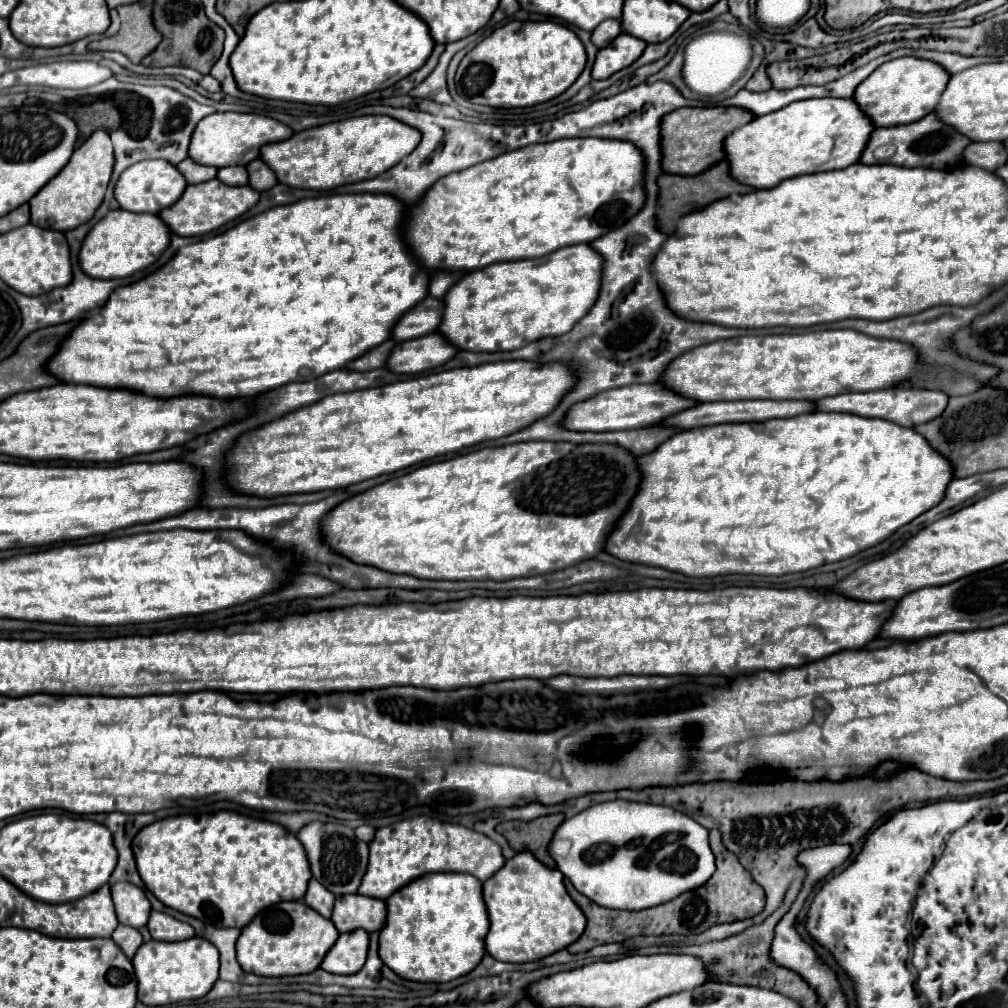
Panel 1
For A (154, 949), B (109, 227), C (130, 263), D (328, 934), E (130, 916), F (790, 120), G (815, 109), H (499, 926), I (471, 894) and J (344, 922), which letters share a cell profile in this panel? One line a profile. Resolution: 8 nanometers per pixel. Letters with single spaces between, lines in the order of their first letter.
A
B C
D
E
F G
H
I
J

